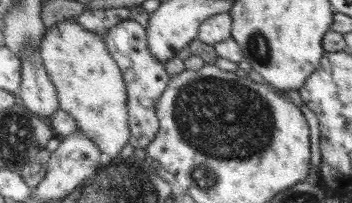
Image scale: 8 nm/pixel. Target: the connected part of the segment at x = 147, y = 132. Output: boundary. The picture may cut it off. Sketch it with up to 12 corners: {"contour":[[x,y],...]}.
{"contour":[[135,20],[104,39],[128,96],[129,144],[143,153],[159,130],[169,82]]}

